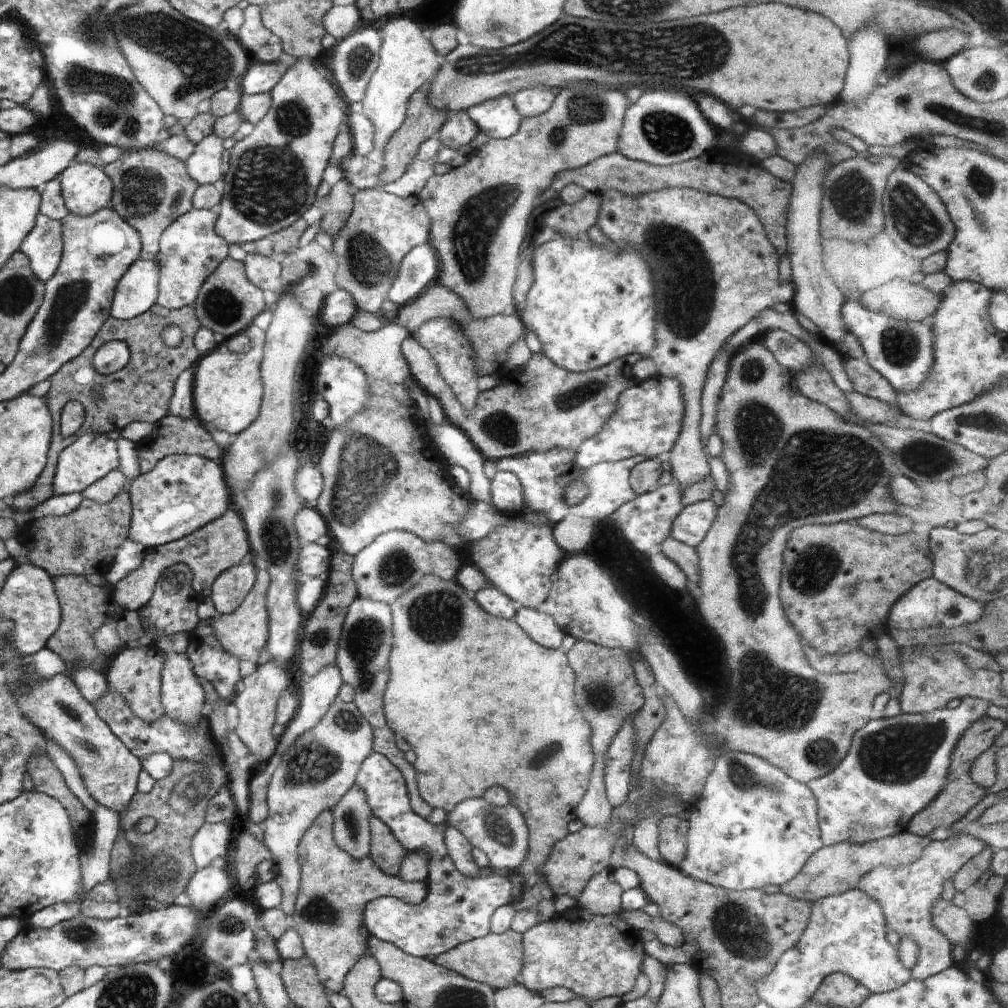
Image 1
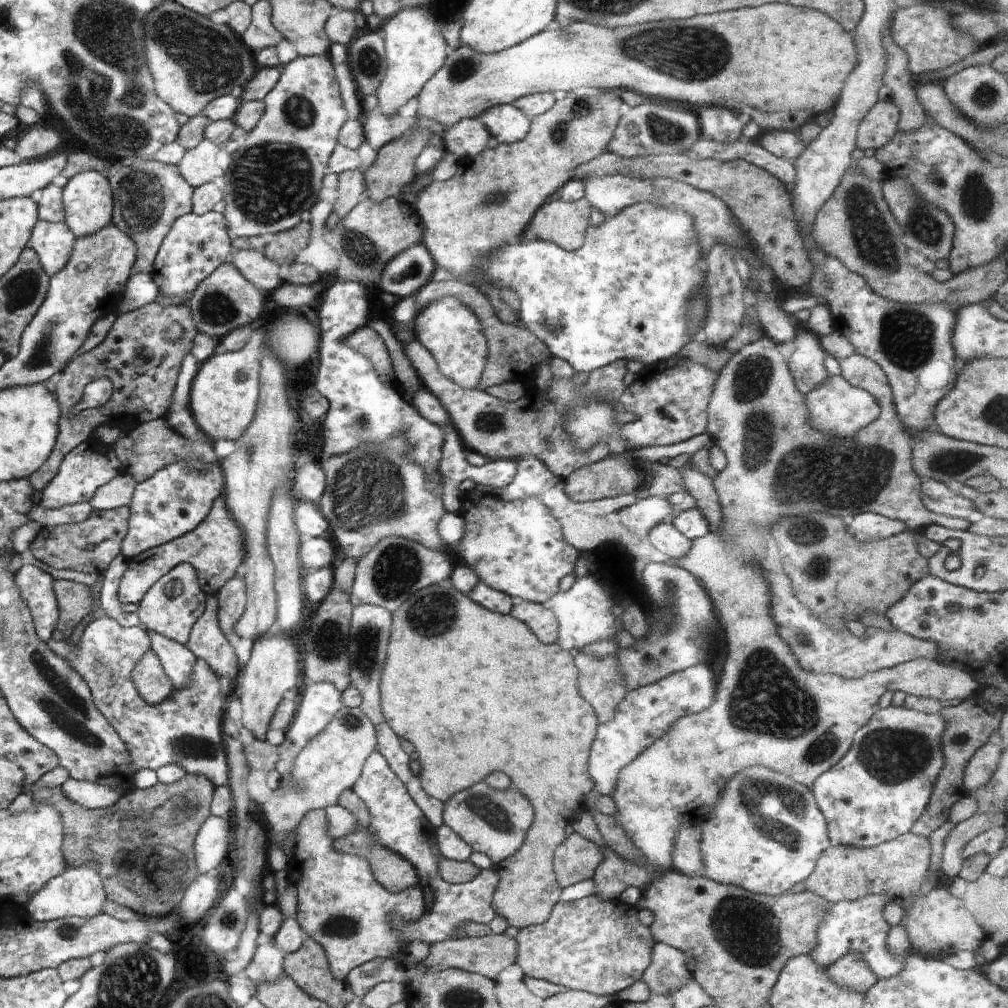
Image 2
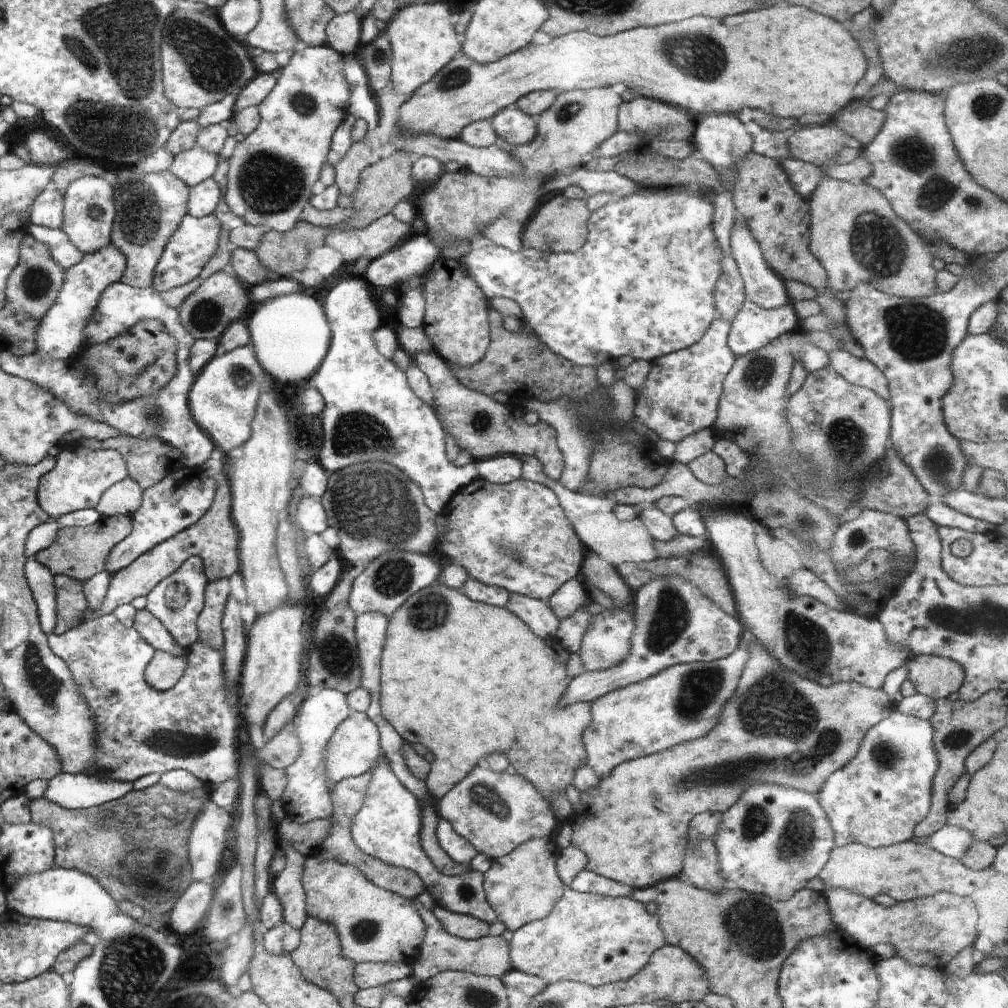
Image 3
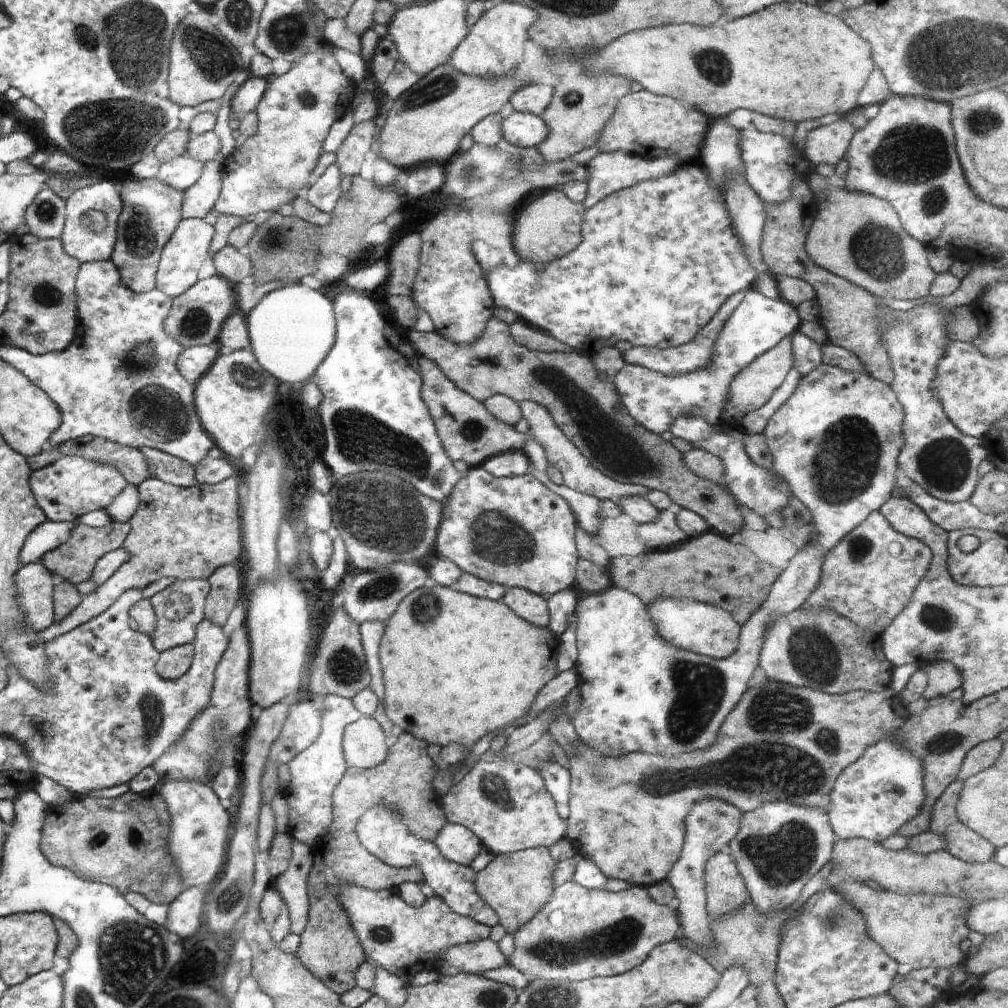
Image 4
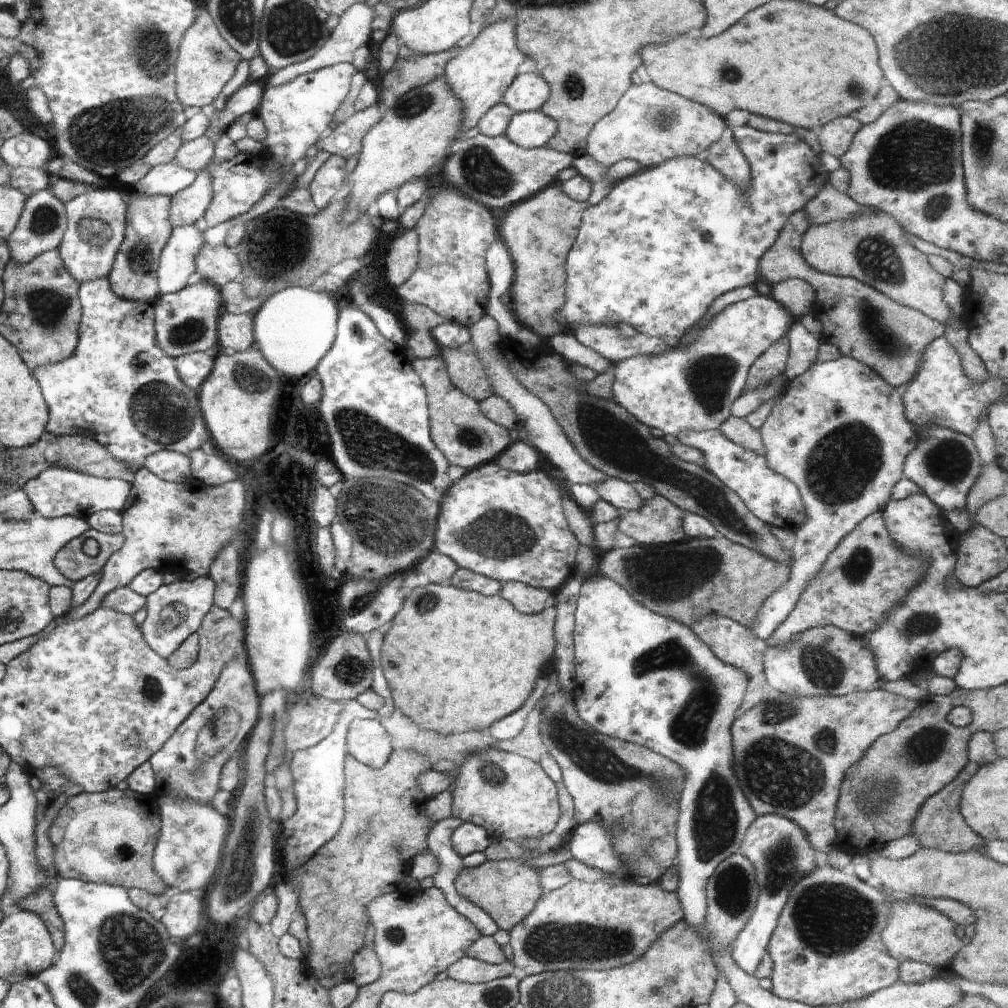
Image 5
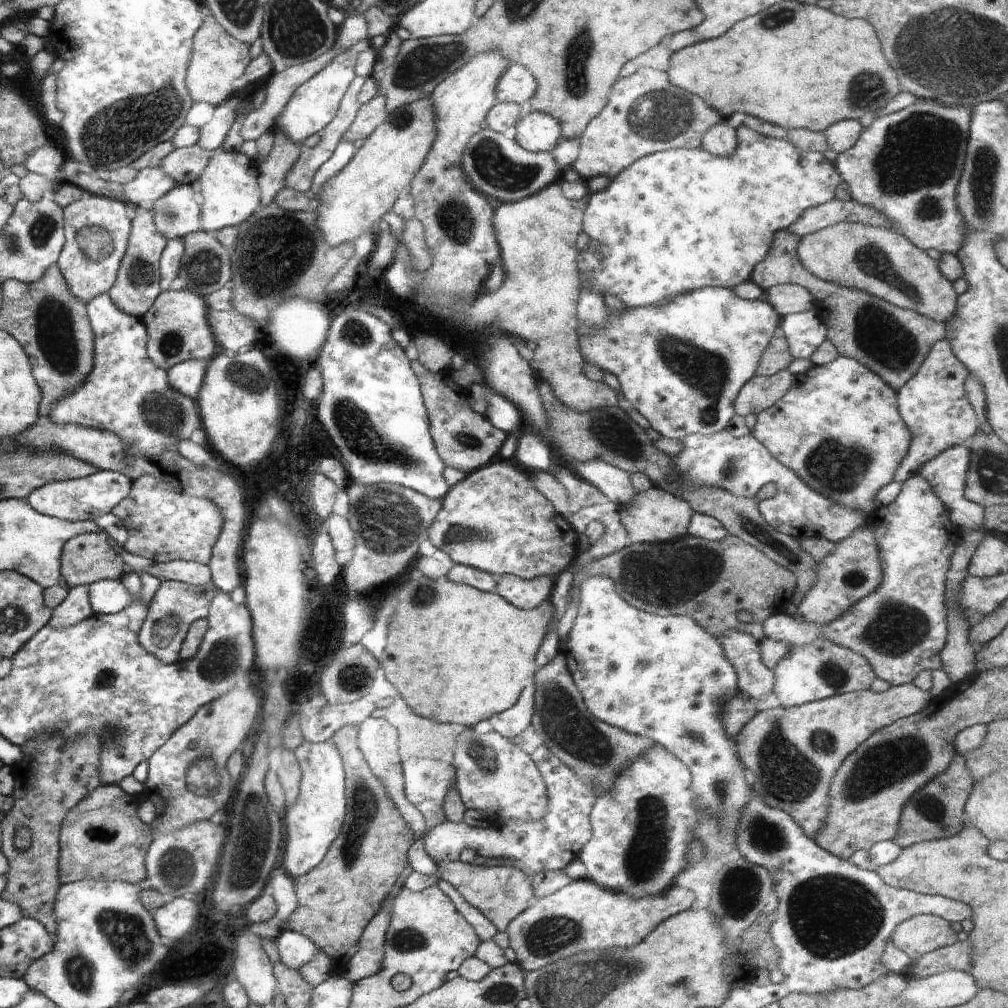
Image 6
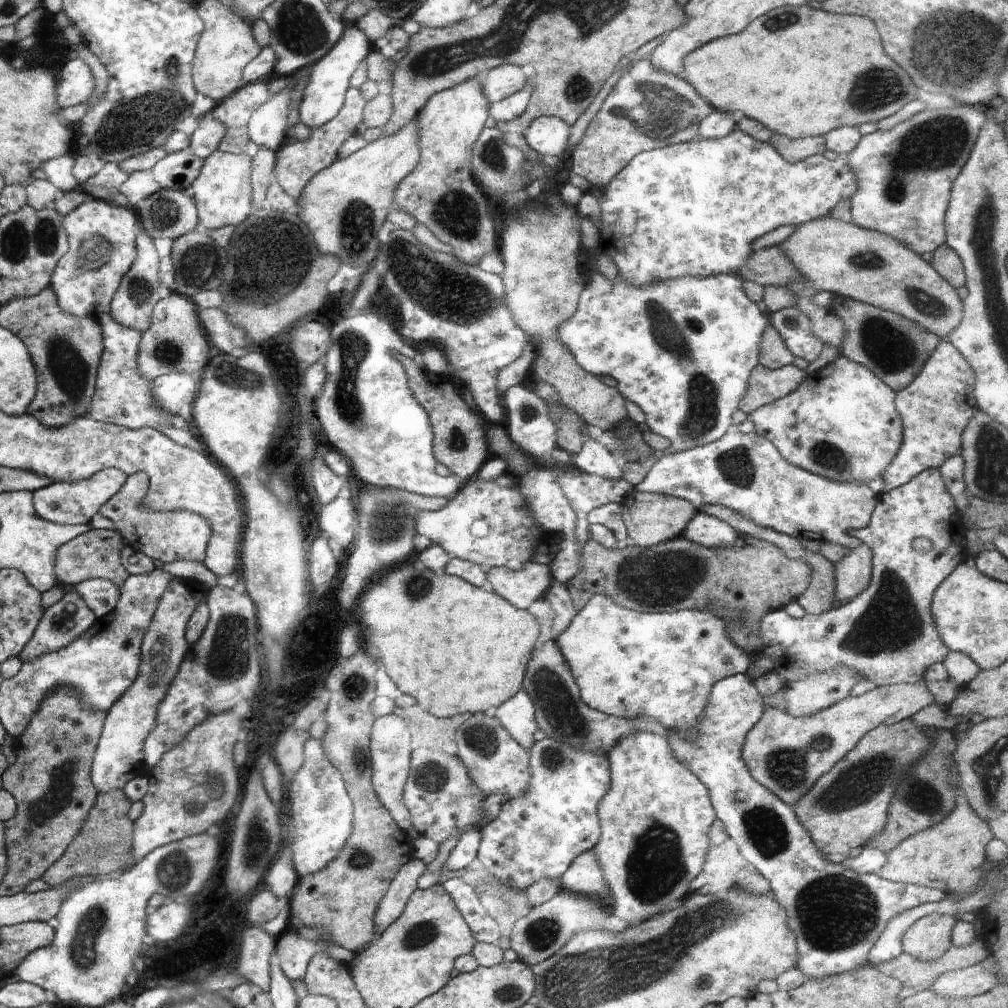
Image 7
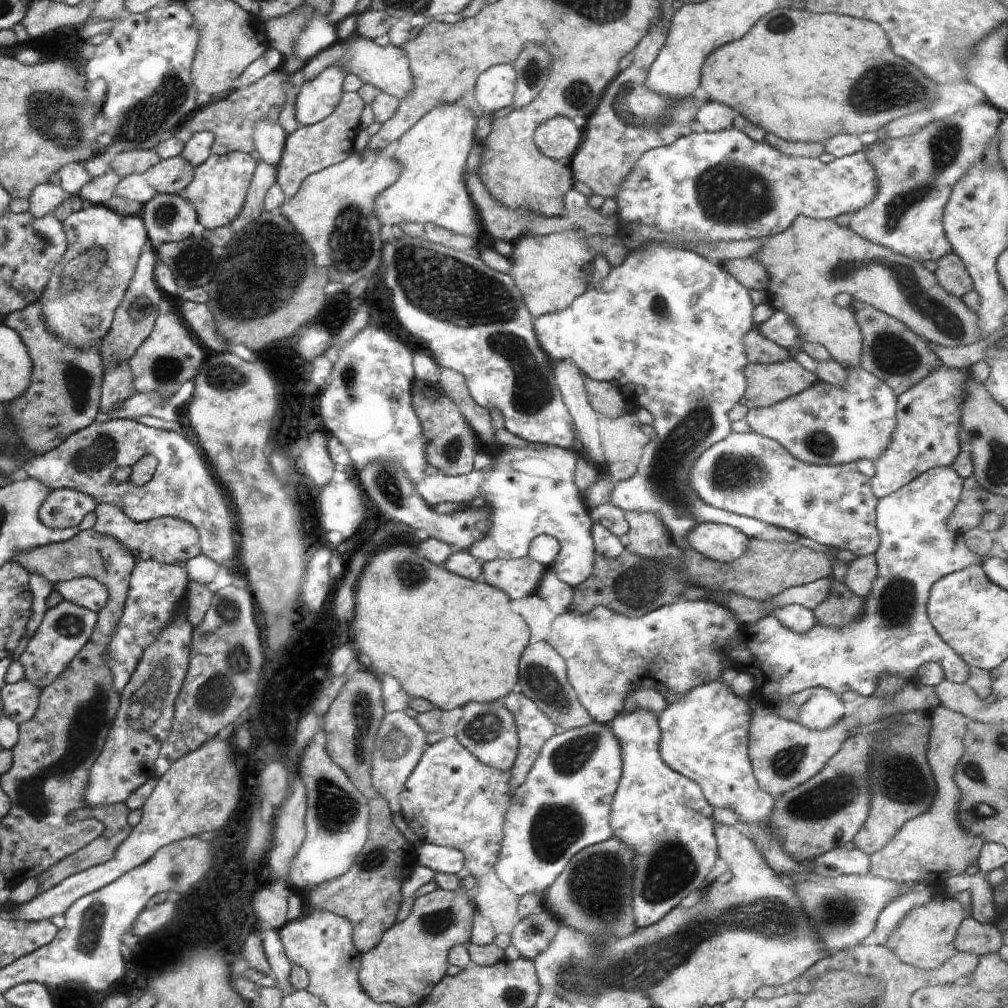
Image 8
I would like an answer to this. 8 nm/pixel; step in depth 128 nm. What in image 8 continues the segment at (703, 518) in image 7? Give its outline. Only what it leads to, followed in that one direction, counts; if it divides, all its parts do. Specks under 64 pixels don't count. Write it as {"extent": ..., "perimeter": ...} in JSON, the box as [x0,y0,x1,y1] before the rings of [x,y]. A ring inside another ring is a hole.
{"extent":[686,523,748,564],"perimeter":[[[702,523],[686,536],[690,546],[706,558],[730,564],[746,552],[748,537],[725,524]]]}

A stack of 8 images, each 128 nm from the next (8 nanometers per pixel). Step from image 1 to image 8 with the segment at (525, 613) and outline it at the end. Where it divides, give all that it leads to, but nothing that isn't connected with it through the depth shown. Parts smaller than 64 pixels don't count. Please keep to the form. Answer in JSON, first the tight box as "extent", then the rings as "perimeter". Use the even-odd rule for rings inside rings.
{"extent":[482,556,546,598],"perimeter":[[[528,556],[520,559],[496,558],[486,561],[482,567],[482,580],[502,592],[508,592],[510,598],[522,598],[536,592],[546,570],[545,566]]]}

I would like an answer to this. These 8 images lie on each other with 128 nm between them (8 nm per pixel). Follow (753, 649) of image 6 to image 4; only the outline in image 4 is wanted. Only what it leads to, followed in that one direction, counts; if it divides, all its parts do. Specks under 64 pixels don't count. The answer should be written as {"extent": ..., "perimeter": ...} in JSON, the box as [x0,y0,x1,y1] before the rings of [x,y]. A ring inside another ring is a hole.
{"extent":[647,598,741,659],"perimeter":[[[660,598],[647,608],[650,616],[654,618],[656,634],[674,648],[682,648],[710,658],[725,659],[734,654],[740,644],[741,626],[734,622],[728,612],[711,604],[694,602],[690,598]]]}

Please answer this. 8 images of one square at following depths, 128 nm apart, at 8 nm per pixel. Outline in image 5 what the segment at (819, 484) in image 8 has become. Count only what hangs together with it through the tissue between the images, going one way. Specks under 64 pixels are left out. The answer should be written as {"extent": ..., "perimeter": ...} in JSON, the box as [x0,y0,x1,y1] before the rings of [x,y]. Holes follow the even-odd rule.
{"extent":[675,429,807,528],"perimeter":[[[683,429],[675,436],[681,444],[699,449],[704,454],[708,471],[722,484],[728,486],[756,518],[764,520],[764,524],[784,526],[784,528],[800,527],[804,518],[807,518],[798,488],[784,476],[774,473],[767,466],[764,455],[733,444],[718,429],[714,431]]]}

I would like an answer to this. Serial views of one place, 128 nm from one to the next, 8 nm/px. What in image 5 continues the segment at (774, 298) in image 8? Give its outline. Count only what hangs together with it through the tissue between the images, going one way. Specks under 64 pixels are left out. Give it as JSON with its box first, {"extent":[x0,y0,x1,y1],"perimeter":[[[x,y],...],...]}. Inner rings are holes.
{"extent":[801,209,951,326],"perimeter":[[[876,209],[875,213],[862,213],[848,219],[811,225],[804,234],[801,254],[806,263],[819,272],[840,277],[852,276],[863,284],[876,288],[877,292],[884,294],[893,302],[916,310],[944,326],[950,321],[951,311],[943,300],[943,287],[946,279],[934,271],[934,268],[928,263],[927,256],[914,247],[909,236],[904,233],[900,224],[889,213]]]}

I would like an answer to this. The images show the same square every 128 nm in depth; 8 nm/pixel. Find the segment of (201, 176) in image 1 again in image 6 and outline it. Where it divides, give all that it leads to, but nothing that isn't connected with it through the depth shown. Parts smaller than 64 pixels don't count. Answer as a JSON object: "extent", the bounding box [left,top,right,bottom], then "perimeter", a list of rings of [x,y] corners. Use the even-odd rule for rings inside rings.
{"extent":[123,167,177,208],"perimeter":[[[145,167],[137,172],[134,180],[123,186],[123,190],[127,202],[144,208],[163,198],[177,185],[174,178],[165,174],[160,167]]]}

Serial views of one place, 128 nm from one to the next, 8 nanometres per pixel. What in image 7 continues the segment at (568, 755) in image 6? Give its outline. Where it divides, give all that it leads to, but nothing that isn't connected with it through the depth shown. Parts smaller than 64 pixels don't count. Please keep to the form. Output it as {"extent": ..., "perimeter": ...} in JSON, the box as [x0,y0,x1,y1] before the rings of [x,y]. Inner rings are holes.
{"extent":[522,640,662,758],"perimeter":[[[554,640],[544,643],[542,648],[532,652],[532,658],[526,666],[524,688],[522,689],[534,704],[537,726],[546,734],[546,737],[556,739],[557,742],[567,742],[567,746],[572,746],[577,750],[590,753],[600,752],[607,758],[615,744],[620,743],[623,739],[637,733],[661,732],[662,729],[661,725],[647,717],[620,719],[584,705],[571,669]]]}

